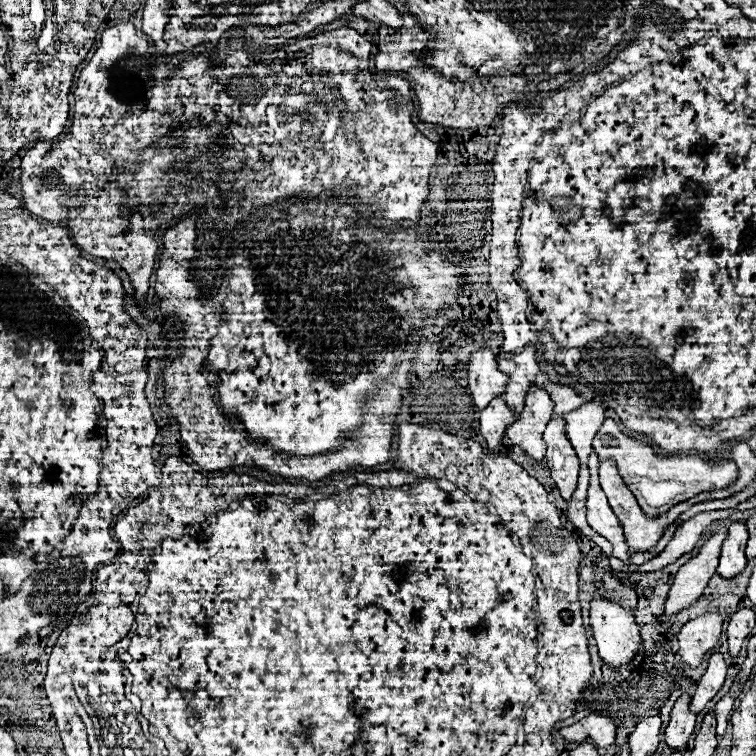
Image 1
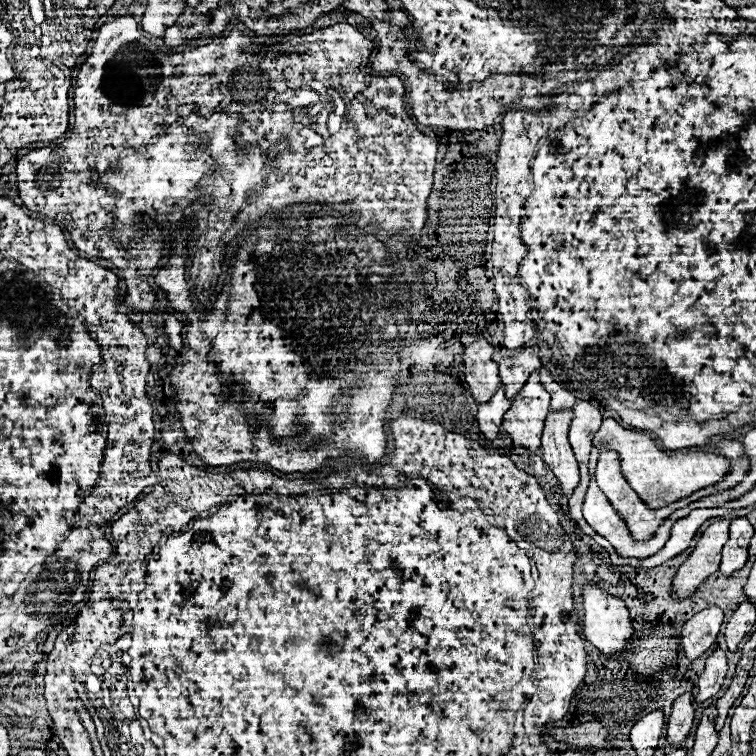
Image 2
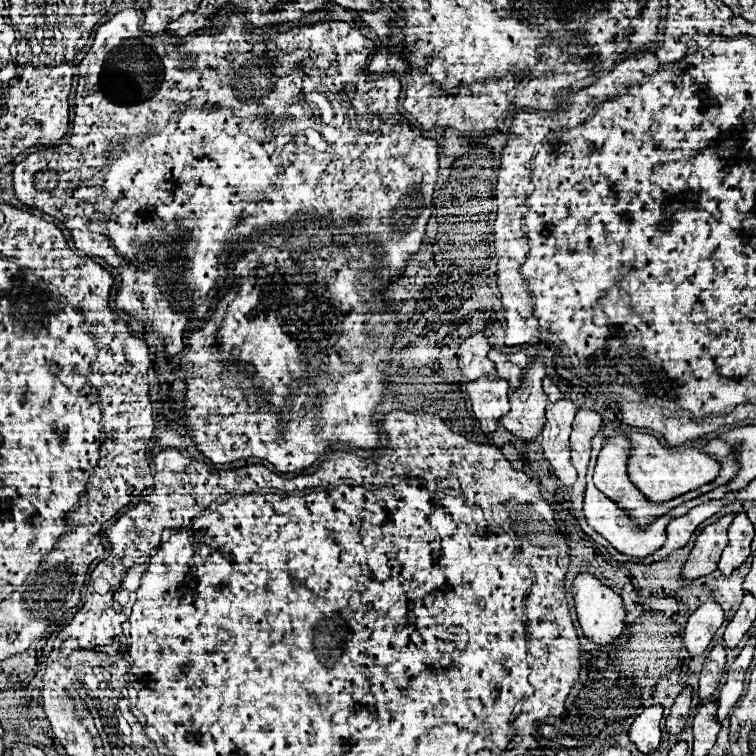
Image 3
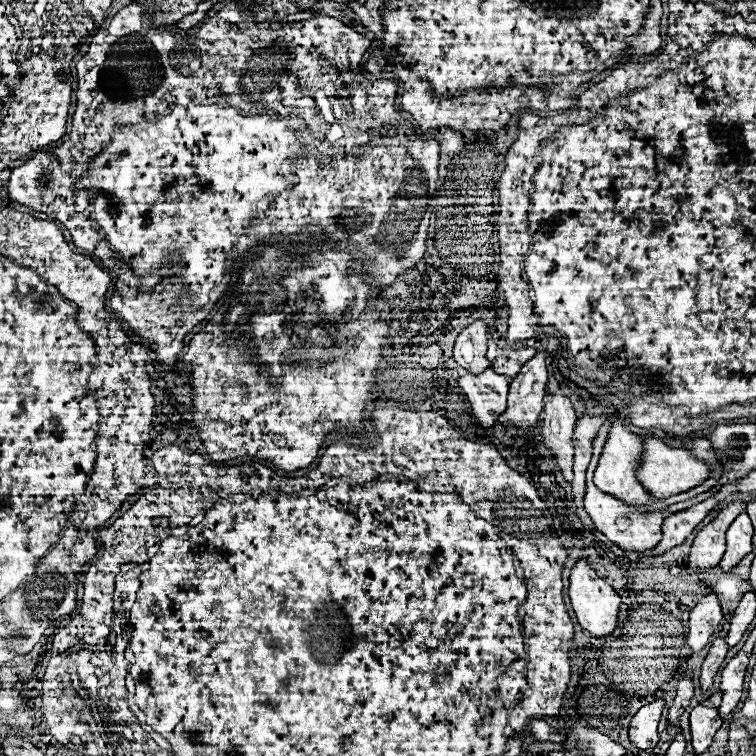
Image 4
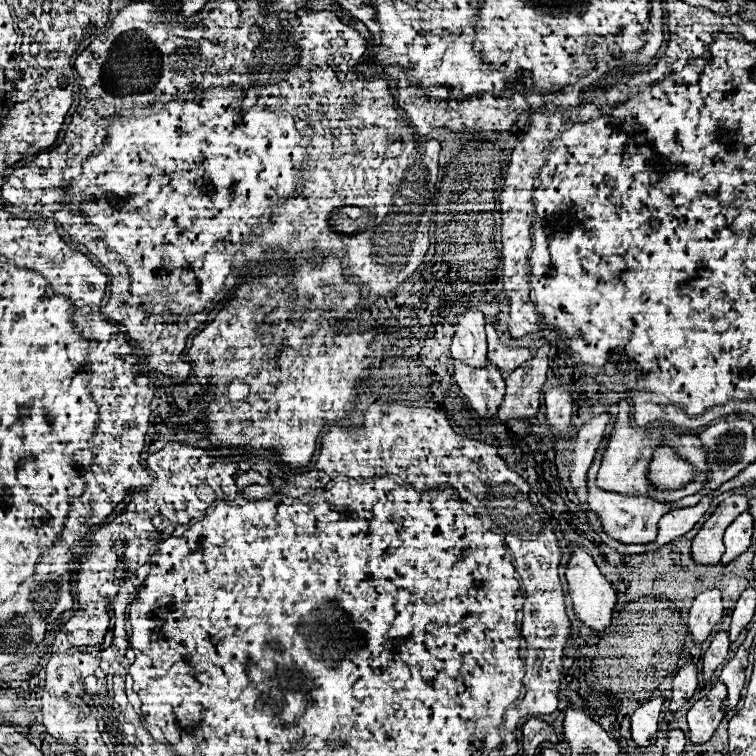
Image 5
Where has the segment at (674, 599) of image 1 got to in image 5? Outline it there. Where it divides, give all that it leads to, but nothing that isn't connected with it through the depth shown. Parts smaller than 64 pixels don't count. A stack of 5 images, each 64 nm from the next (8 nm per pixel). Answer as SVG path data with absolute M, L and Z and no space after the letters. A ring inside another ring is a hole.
M736 494L728 496L724 502L718 504L714 514L708 518L708 522L698 530L696 538L692 540L692 558L698 564L718 564L724 554L722 536L726 528L732 524L732 520L746 512L750 504L750 496Z

